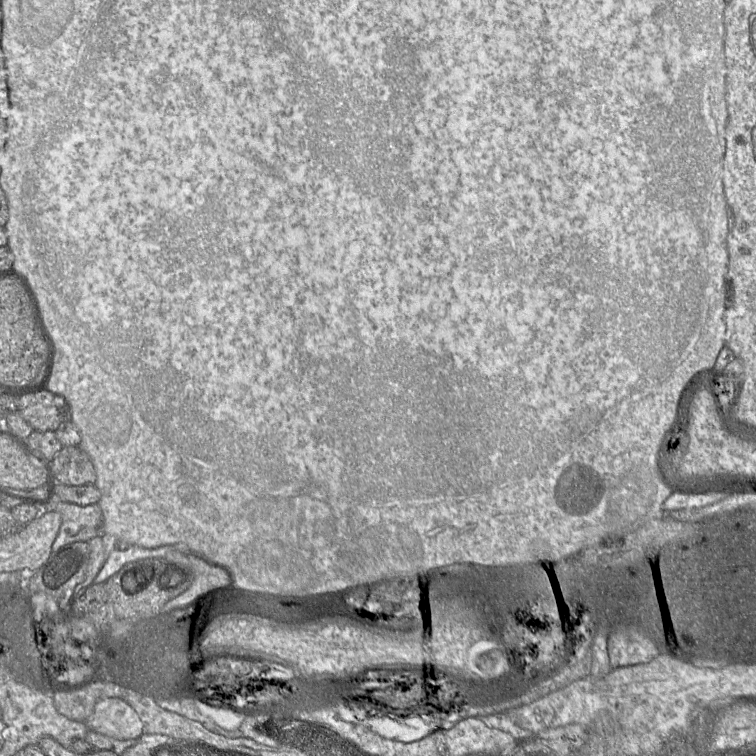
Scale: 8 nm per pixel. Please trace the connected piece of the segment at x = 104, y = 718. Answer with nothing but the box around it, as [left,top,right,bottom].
[86,697,144,739]

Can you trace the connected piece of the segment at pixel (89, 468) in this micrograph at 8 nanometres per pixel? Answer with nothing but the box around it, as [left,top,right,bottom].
[50,446,96,486]

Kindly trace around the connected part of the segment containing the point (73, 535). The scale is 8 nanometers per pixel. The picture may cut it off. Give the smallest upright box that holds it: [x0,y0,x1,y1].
[48,498,102,552]

